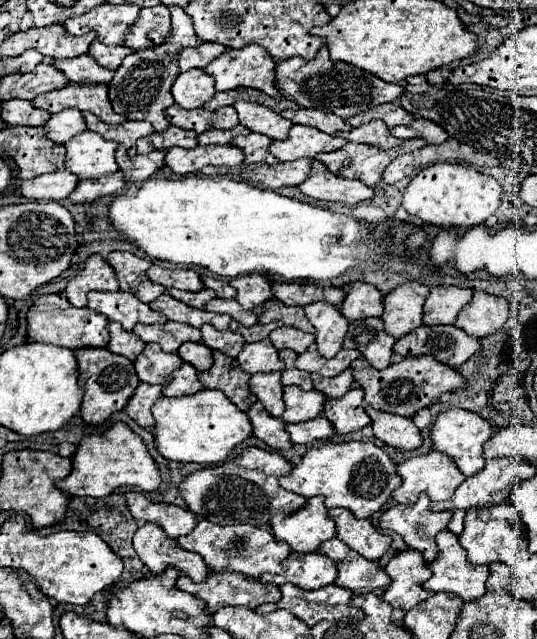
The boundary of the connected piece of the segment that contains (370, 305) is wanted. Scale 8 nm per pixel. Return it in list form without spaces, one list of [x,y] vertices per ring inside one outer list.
[[[363,281],[349,283],[347,297],[341,303],[339,311],[349,321],[363,319],[363,317],[381,317],[383,315],[383,295],[369,283],[363,283]]]

